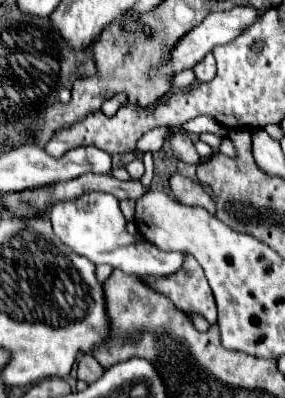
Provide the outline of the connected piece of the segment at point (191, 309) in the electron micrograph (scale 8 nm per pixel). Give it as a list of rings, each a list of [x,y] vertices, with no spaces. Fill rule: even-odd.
[[[190,254],[184,256],[186,260],[182,268],[174,272],[174,276],[164,276],[164,278],[146,276],[142,280],[156,292],[168,296],[172,304],[176,304],[176,308],[180,308],[182,312],[200,314],[210,324],[216,324],[216,304],[212,290],[204,278],[204,272]]]

